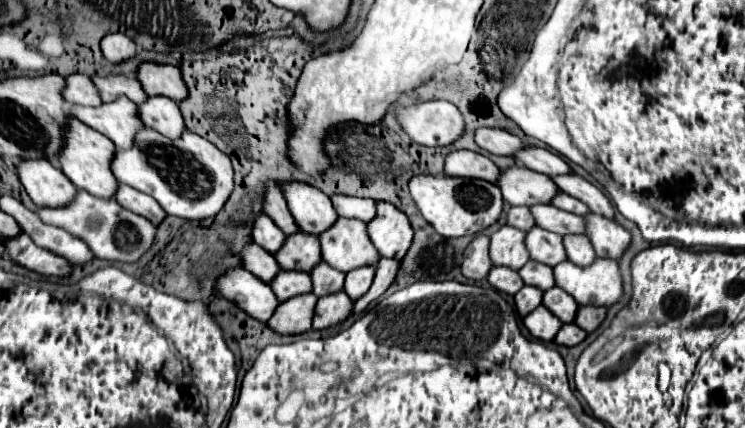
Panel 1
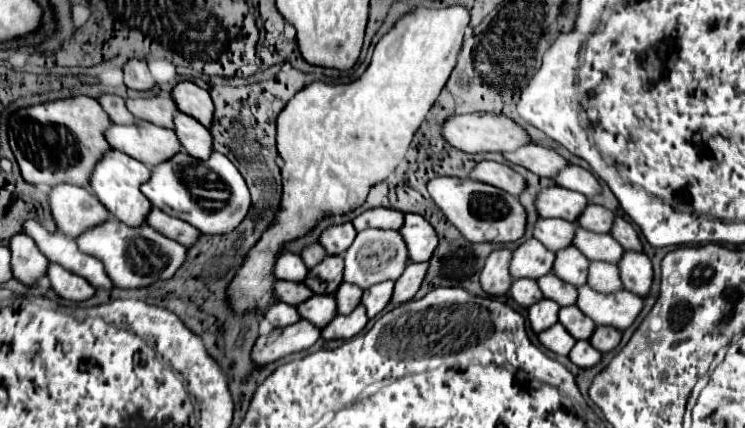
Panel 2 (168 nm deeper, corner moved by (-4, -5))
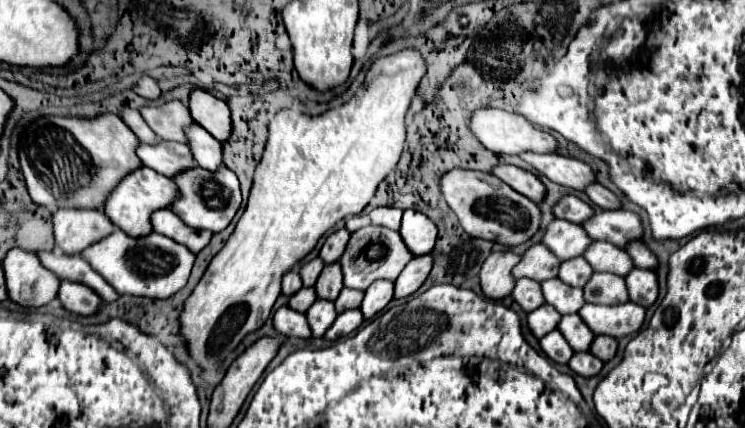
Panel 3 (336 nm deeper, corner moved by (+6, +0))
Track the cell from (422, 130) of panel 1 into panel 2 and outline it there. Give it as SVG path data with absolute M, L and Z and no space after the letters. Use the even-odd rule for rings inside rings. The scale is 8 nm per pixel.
M470 113L470 115L450 117L444 123L442 133L450 145L454 145L456 149L464 153L482 153L482 151L508 153L508 151L516 151L518 147L524 147L526 143L530 143L530 135L524 127L520 127L508 115L498 115L498 113Z

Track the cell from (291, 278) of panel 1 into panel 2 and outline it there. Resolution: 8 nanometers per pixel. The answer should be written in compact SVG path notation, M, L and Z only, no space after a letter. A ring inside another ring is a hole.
M314 295L306 303L298 305L298 313L322 331L326 327L326 323L330 323L330 319L334 319L334 315L338 315L336 297L334 295Z

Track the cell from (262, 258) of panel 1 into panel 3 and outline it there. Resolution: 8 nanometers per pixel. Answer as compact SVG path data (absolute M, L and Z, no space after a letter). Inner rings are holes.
M302 288L288 298L288 306L296 312L306 312L314 300L316 300L316 292L312 288Z

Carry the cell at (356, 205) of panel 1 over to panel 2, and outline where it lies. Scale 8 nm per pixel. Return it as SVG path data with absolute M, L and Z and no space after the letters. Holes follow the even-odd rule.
M370 209L358 215L354 221L356 231L364 231L368 227L376 229L400 229L404 225L404 213L396 209Z

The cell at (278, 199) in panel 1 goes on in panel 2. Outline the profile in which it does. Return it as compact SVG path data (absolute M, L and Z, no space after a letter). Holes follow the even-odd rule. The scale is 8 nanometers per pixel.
M316 243L316 245L310 245L310 247L306 247L304 249L304 253L302 253L302 259L304 259L304 263L312 269L312 267L316 267L318 263L322 263L322 259L326 259L326 249L320 245L320 243Z

